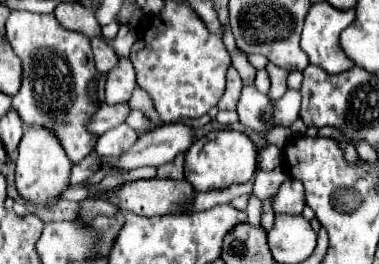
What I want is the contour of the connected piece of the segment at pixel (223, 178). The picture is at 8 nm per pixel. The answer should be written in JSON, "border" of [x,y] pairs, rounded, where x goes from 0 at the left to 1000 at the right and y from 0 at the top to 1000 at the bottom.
{"border":[[[588,489],[562,496],[520,527],[504,564],[488,580],[488,678],[515,708],[515,723],[562,723],[599,716],[620,693],[652,693],[678,648],[678,557],[636,496]]]}

